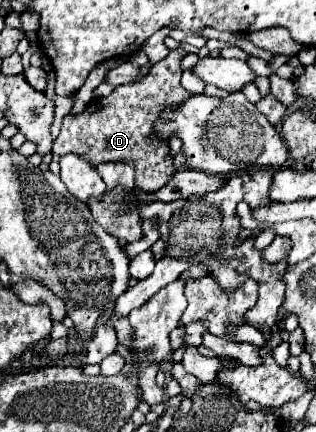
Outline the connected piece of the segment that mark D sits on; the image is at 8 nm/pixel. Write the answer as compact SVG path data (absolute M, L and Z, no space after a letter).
M186 48L170 52L164 60L156 62L148 76L144 76L140 82L118 86L106 98L94 98L78 116L68 114L62 122L62 130L54 142L52 152L58 156L70 152L82 154L90 160L92 166L98 166L102 162L132 162L136 168L138 190L156 192L166 186L166 182L170 182L170 178L176 174L176 166L174 158L170 156L170 148L162 148L168 142L156 136L154 122L160 118L162 110L176 108L186 102L186 98L190 98L190 92L180 84L180 62L186 54Z

